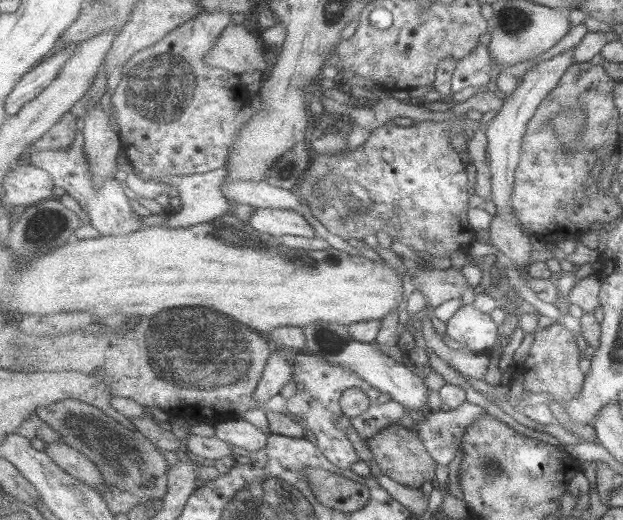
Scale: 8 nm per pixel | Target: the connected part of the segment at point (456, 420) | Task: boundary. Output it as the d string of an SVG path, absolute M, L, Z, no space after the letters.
M466 402L458 409L432 412L425 421L415 422L413 428L433 458L441 465L452 464L458 450L464 451L464 437L468 427L484 414L482 406Z

